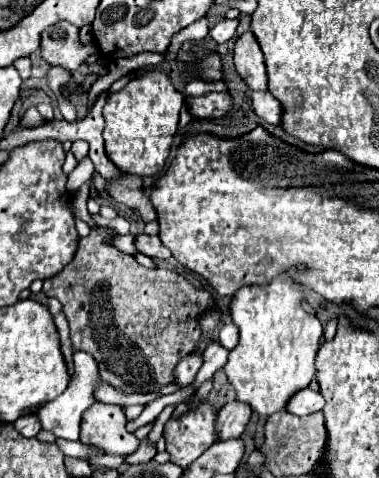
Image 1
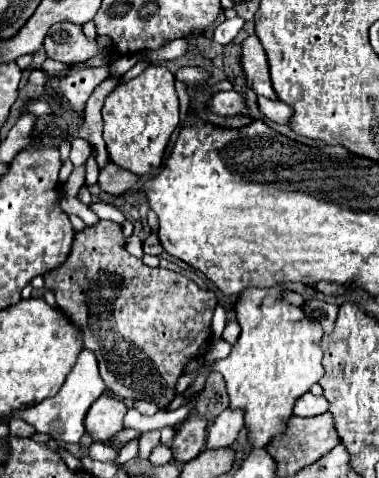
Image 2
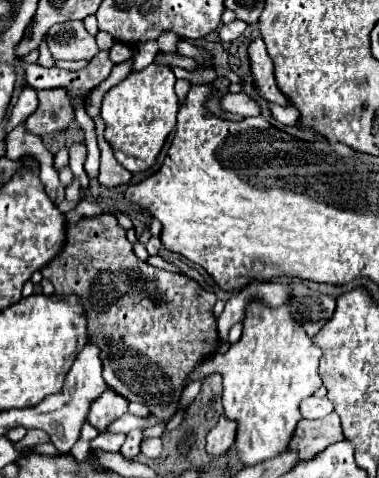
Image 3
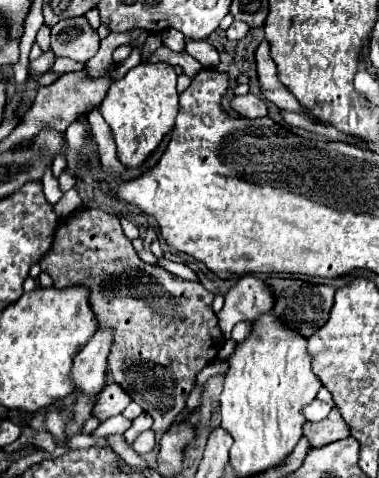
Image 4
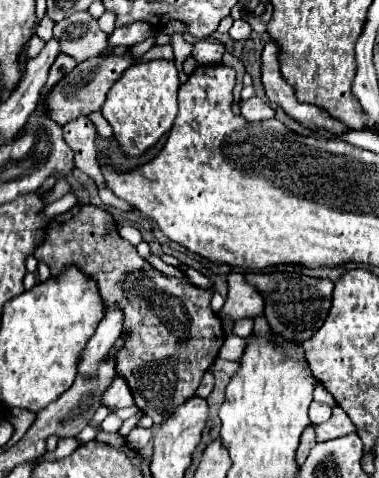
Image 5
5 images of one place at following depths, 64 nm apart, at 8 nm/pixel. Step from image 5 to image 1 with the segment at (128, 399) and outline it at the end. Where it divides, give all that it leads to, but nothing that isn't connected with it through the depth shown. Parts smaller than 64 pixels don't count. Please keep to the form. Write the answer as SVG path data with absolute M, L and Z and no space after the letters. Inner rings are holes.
M94 402L82 416L80 442L92 444L106 454L132 454L138 440L126 430L126 416L122 406Z

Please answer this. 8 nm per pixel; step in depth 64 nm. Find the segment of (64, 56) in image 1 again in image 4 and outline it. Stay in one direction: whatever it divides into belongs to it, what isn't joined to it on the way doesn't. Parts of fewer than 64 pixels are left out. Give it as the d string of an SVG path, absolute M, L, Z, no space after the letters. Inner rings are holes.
M86 16L66 18L52 26L52 50L76 62L88 62L100 48L98 32L88 24Z

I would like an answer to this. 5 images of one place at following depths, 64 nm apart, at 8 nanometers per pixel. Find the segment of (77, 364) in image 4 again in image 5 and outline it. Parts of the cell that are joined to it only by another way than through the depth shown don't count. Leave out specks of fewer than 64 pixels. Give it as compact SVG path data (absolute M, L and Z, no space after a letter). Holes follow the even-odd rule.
M108 308L102 322L96 328L96 334L90 338L88 346L84 348L84 354L80 358L80 374L94 376L98 360L104 358L106 350L114 344L114 340L120 336L124 324L124 312L120 308Z

